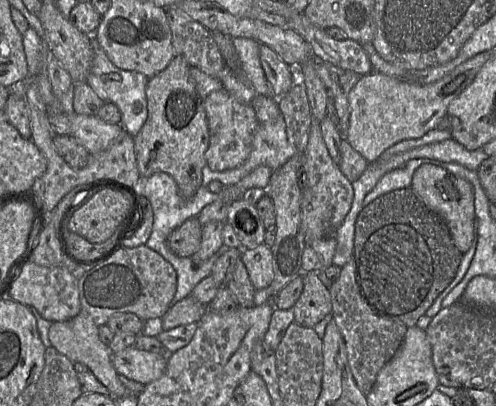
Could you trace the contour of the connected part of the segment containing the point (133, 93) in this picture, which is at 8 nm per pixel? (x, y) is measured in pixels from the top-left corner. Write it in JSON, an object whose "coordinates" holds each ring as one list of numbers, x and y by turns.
{"coordinates":[[91,37,93,61,86,83,105,102,114,103,121,113,121,125,132,136,139,133,148,116,146,85,148,77,137,71,123,70,116,67,101,46]]}

